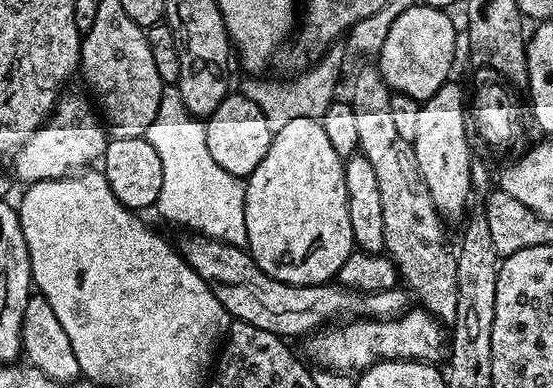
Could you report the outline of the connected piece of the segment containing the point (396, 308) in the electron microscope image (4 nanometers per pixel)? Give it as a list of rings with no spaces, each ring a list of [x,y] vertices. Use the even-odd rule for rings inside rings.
[[[187,235],[183,242],[178,242],[177,248],[189,267],[193,267],[193,271],[205,279],[209,291],[217,295],[221,307],[225,307],[232,319],[261,327],[261,331],[269,331],[284,339],[305,337],[332,323],[353,321],[361,317],[400,317],[409,308],[409,294],[403,287],[376,293],[358,293],[357,290],[347,289],[338,283],[294,285],[278,281],[257,267],[246,248],[212,237]]]

